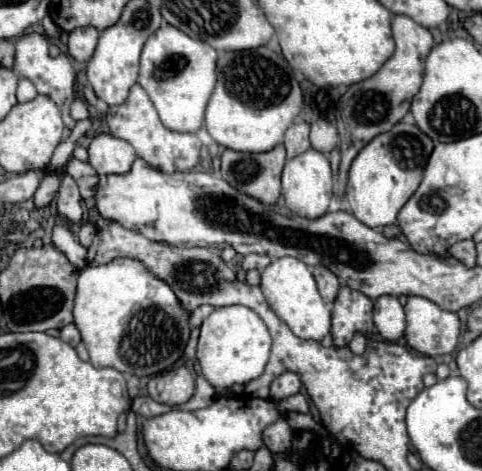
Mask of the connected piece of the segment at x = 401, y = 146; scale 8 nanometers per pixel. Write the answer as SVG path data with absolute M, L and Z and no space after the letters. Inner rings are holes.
M399 122L389 132L375 136L353 160L349 168L347 202L357 220L369 228L383 228L397 222L397 214L403 204L413 196L421 184L423 168L433 152L433 142L415 124Z

